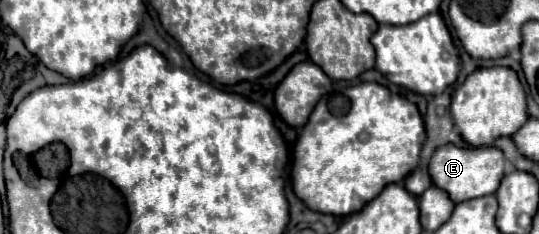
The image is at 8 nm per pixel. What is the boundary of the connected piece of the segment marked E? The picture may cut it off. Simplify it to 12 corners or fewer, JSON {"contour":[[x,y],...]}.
{"contour":[[444,145],[430,159],[434,185],[458,201],[496,193],[504,153]]}

